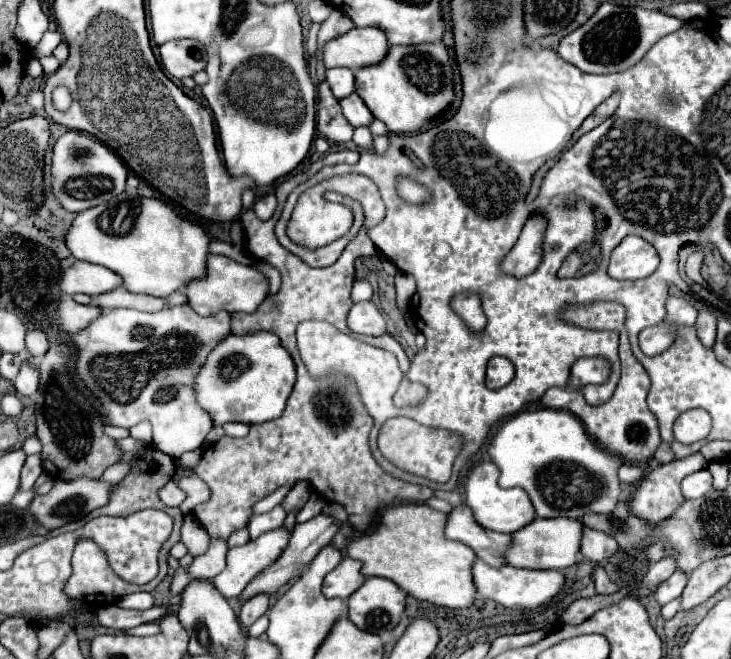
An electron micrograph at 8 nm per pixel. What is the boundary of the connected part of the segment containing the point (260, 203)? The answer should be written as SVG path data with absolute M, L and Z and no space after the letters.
M266 194L266 196L262 196L262 198L258 198L256 200L256 204L254 204L254 214L260 218L260 220L268 220L272 214L274 214L274 210L276 210L276 196L274 194Z

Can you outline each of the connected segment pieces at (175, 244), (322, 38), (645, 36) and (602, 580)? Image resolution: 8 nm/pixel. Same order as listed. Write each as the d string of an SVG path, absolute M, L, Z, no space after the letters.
M126 192L116 196L104 206L88 208L80 212L70 230L66 232L66 246L76 260L100 264L122 278L122 284L130 292L142 292L150 296L168 296L176 290L182 290L184 284L192 278L204 276L204 260L208 254L206 230L200 224L188 222L172 210L166 202L158 198L142 198L142 196L128 196Z
M332 10L332 14L330 14L330 16L322 22L322 26L320 26L320 32L318 32L318 46L322 48L326 40L336 38L336 36L348 32L350 28L354 28L352 20L350 20L348 16L344 16L344 12Z
M602 2L588 22L560 40L558 54L588 74L616 74L632 68L666 34L676 32L684 22L640 6L616 6Z
M594 566L594 574L592 574L594 582L596 582L596 594L616 594L620 590L618 584L610 582L608 574L604 572L602 566Z

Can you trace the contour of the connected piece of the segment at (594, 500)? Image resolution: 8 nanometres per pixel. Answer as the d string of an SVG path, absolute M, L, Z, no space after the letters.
M542 408L534 412L526 410L514 414L494 434L488 446L488 454L500 470L498 484L502 488L514 488L514 486L524 488L536 508L536 514L542 518L566 516L580 520L588 512L612 512L612 508L616 508L616 504L620 502L622 488L618 480L618 466L622 464L622 460L598 448L598 444L592 442L590 436L586 434L582 422L570 412Z

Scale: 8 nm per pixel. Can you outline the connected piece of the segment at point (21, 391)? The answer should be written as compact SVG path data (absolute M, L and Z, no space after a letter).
M22 364L20 374L14 380L16 394L18 396L32 396L38 390L38 372L34 368L28 368L28 364Z

